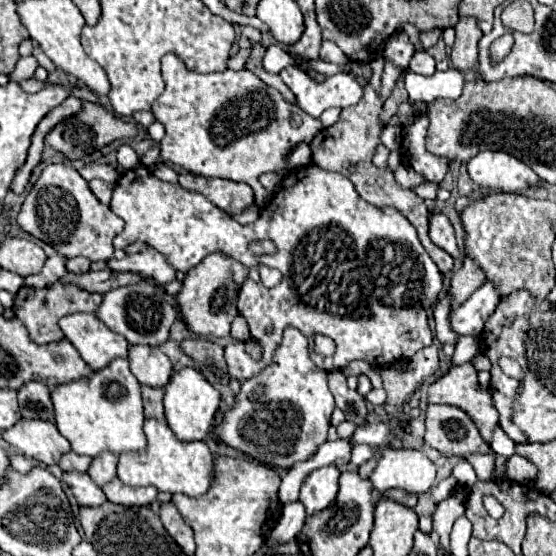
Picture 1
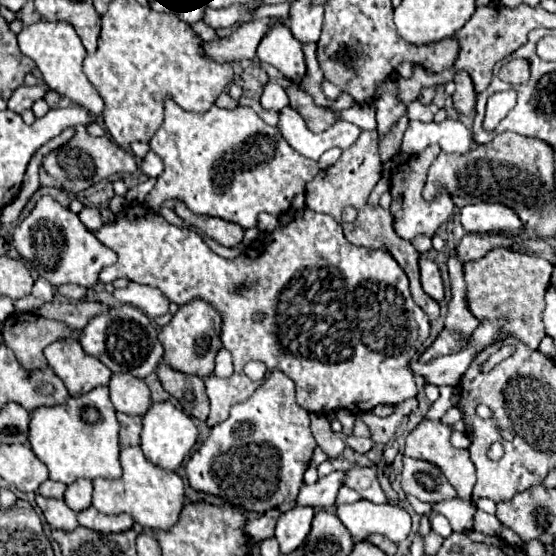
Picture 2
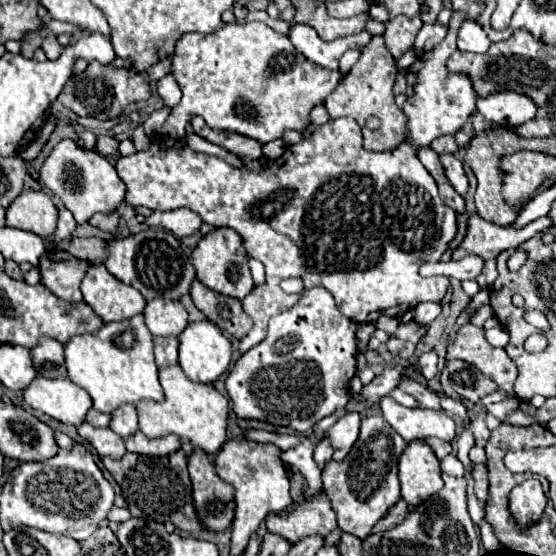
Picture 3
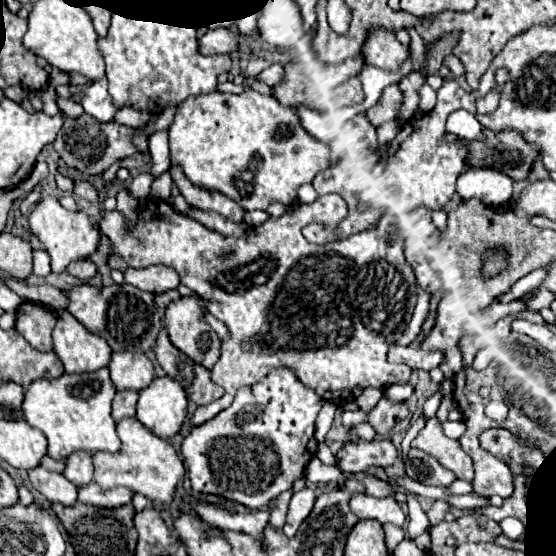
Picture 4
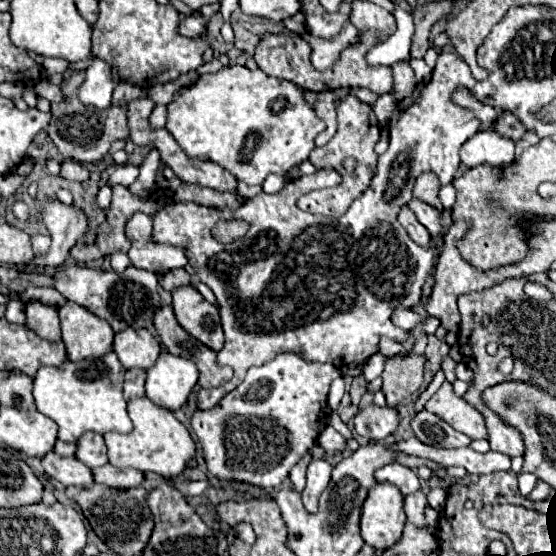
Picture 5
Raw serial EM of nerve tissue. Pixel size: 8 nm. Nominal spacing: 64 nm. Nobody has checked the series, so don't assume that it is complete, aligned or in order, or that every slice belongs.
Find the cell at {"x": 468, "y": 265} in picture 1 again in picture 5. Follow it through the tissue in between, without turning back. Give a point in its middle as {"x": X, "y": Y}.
{"x": 498, "y": 204}

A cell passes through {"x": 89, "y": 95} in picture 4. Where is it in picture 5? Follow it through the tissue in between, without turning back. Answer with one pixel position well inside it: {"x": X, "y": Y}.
{"x": 97, "y": 89}

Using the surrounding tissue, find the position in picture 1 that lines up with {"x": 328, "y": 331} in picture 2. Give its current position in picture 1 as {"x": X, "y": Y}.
{"x": 340, "y": 287}

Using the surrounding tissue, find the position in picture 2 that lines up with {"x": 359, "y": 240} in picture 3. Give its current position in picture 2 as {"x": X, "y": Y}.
{"x": 326, "y": 332}

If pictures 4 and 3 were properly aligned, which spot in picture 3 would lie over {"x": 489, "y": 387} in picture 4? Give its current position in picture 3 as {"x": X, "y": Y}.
{"x": 521, "y": 292}

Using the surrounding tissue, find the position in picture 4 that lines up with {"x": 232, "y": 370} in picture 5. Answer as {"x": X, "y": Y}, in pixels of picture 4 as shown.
{"x": 222, "y": 393}

